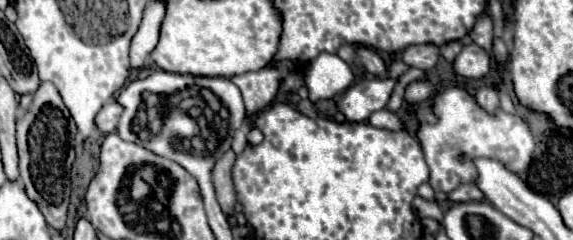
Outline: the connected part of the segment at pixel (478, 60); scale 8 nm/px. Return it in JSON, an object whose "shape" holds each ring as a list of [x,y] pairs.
{"shape":[[[469,44],[469,46],[463,46],[461,54],[455,58],[453,70],[455,70],[455,74],[459,74],[463,78],[481,80],[491,70],[491,58],[477,44]]]}

